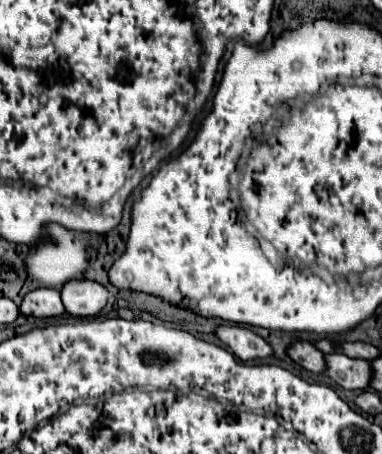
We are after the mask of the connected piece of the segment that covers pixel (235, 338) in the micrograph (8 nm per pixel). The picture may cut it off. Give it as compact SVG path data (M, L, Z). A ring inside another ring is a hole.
M223 324L217 328L217 338L243 362L273 356L273 348L249 328L237 324Z

